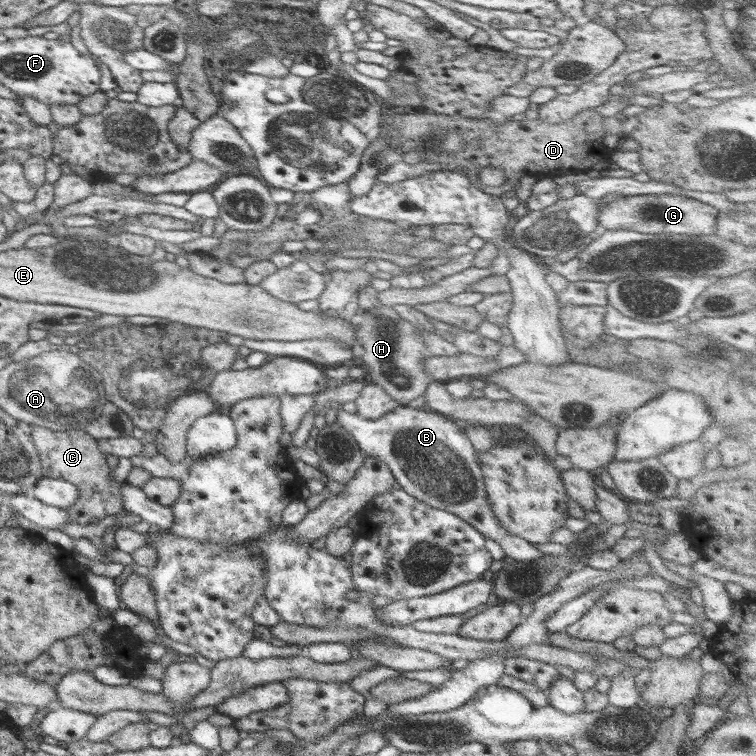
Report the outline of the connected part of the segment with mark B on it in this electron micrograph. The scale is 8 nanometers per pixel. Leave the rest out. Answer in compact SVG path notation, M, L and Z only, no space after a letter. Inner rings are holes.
M406 405L397 406L376 419L366 419L356 412L349 414L349 412L339 409L336 412L336 421L347 433L351 434L365 457L383 462L391 470L391 474L397 480L397 488L411 495L415 500L427 504L427 506L446 510L457 515L463 522L469 523L469 526L472 526L483 536L483 539L493 540L501 547L501 551L505 553L505 561L534 562L534 560L545 556L527 541L509 534L509 531L505 530L497 521L497 517L493 516L493 509L491 509L487 495L485 495L481 469L475 462L474 448L458 422L451 421L437 412L425 412Z

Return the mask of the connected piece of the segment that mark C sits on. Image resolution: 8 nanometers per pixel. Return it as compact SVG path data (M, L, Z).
M31 426L31 440L39 454L41 472L47 478L61 478L77 488L79 497L67 507L67 518L75 524L95 524L105 516L116 515L123 509L119 486L111 479L111 470L105 463L105 454L97 450L96 440L85 430L70 429L59 432L40 426Z

